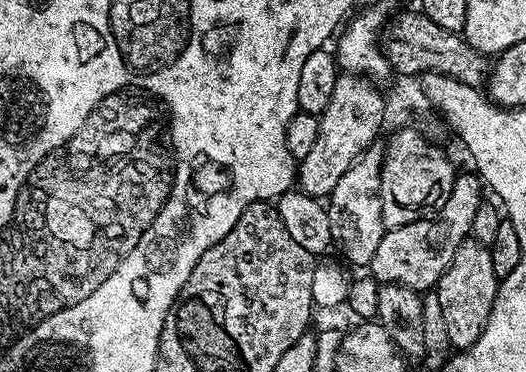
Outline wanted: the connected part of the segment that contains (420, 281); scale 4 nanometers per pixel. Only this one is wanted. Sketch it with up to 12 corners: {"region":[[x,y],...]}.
{"region":[[459,172],[433,217],[386,230],[370,260],[379,283],[437,286],[484,204]]}

